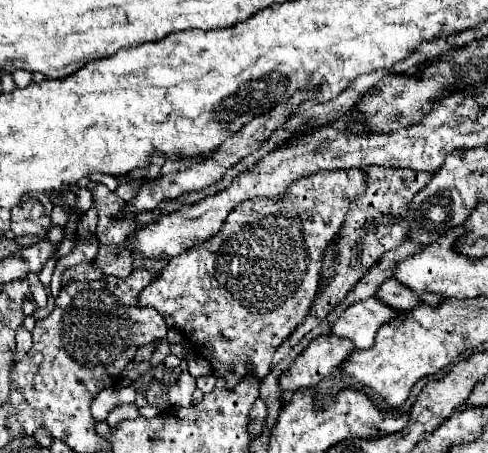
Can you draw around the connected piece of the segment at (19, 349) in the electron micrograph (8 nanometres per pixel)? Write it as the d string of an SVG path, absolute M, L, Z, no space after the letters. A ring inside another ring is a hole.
M24 327L16 333L16 357L18 359L22 359L28 351L30 351L30 347L32 347L32 335L30 335L30 331L26 331Z

